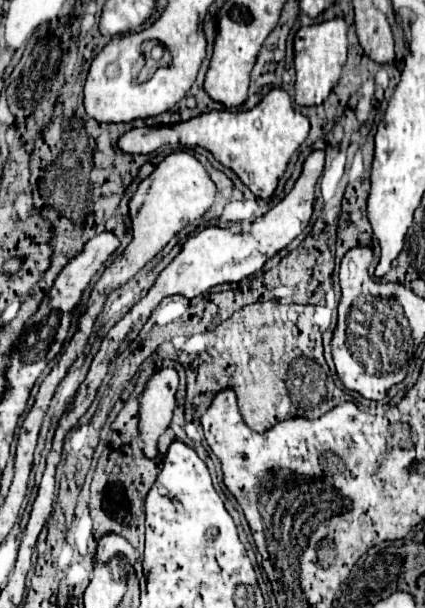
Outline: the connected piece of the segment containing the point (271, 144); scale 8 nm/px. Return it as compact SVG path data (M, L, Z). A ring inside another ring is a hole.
M275 88L249 112L211 110L207 114L201 114L175 126L133 128L121 136L119 148L127 154L153 154L163 144L201 146L209 150L223 166L231 168L255 196L269 200L293 152L299 150L307 134L309 120L303 114L295 112L293 102L285 90Z

